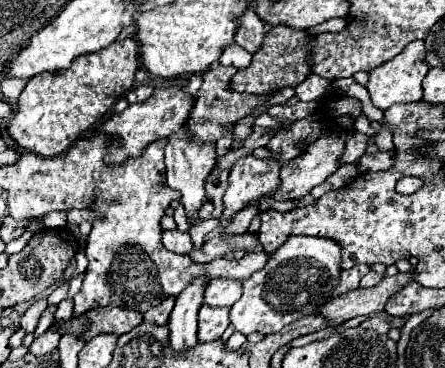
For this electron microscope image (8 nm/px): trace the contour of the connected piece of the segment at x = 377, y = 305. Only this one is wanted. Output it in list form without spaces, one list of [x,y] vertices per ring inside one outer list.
[[[413,272],[397,274],[391,278],[383,278],[375,288],[357,288],[343,296],[331,298],[323,308],[319,308],[317,316],[323,316],[331,328],[339,328],[343,322],[357,316],[371,316],[373,312],[381,312],[387,300],[399,292],[407,282],[413,280]]]

